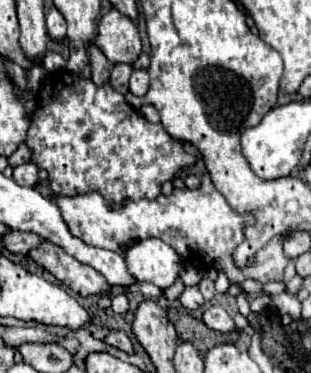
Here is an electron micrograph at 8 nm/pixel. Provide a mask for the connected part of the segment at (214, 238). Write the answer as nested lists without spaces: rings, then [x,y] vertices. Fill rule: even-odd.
[[[204,173],[200,181],[202,183],[198,189],[174,189],[170,195],[160,195],[158,199],[124,199],[122,205],[106,201],[100,193],[54,197],[54,201],[58,203],[70,233],[88,245],[122,253],[124,247],[132,241],[158,237],[166,239],[166,243],[170,243],[170,247],[174,247],[180,259],[188,265],[222,271],[230,283],[242,283],[244,279],[254,279],[262,285],[270,281],[282,281],[284,269],[288,265],[288,257],[282,251],[284,235],[270,239],[270,243],[262,247],[262,251],[258,251],[246,267],[236,267],[234,249],[244,241],[244,229],[254,223],[254,215],[242,215],[234,211],[224,195],[216,191],[208,173]]]

